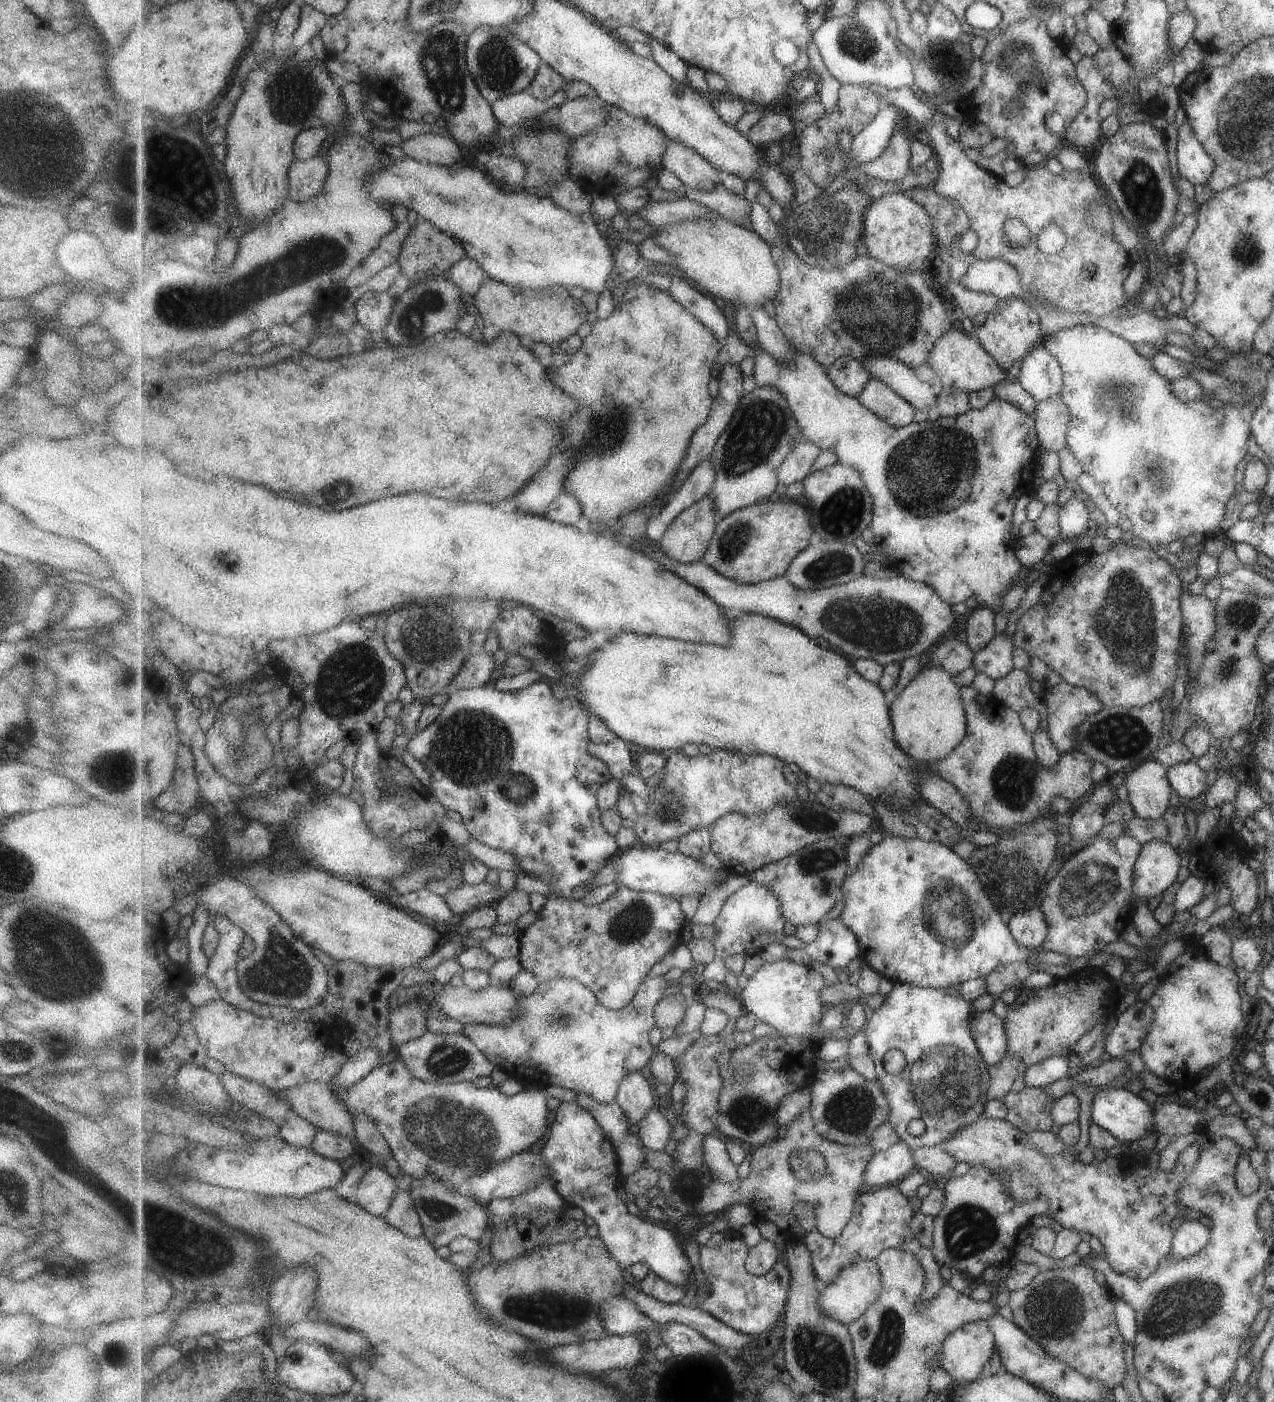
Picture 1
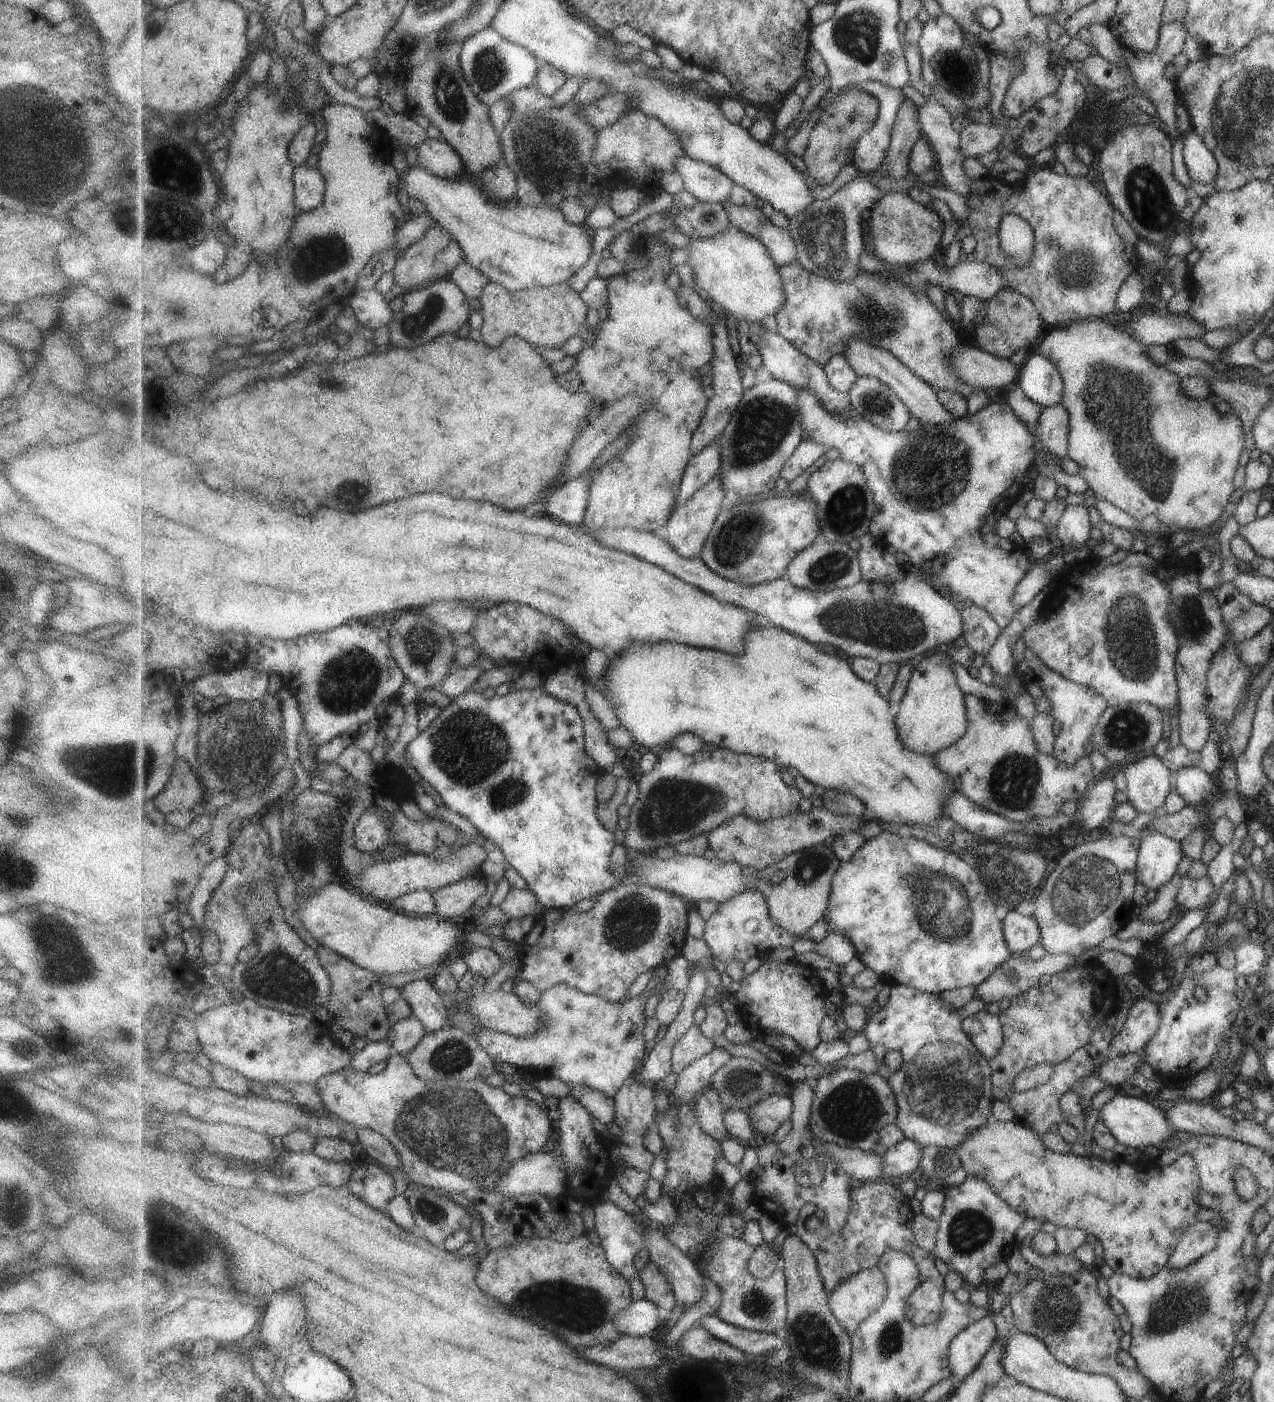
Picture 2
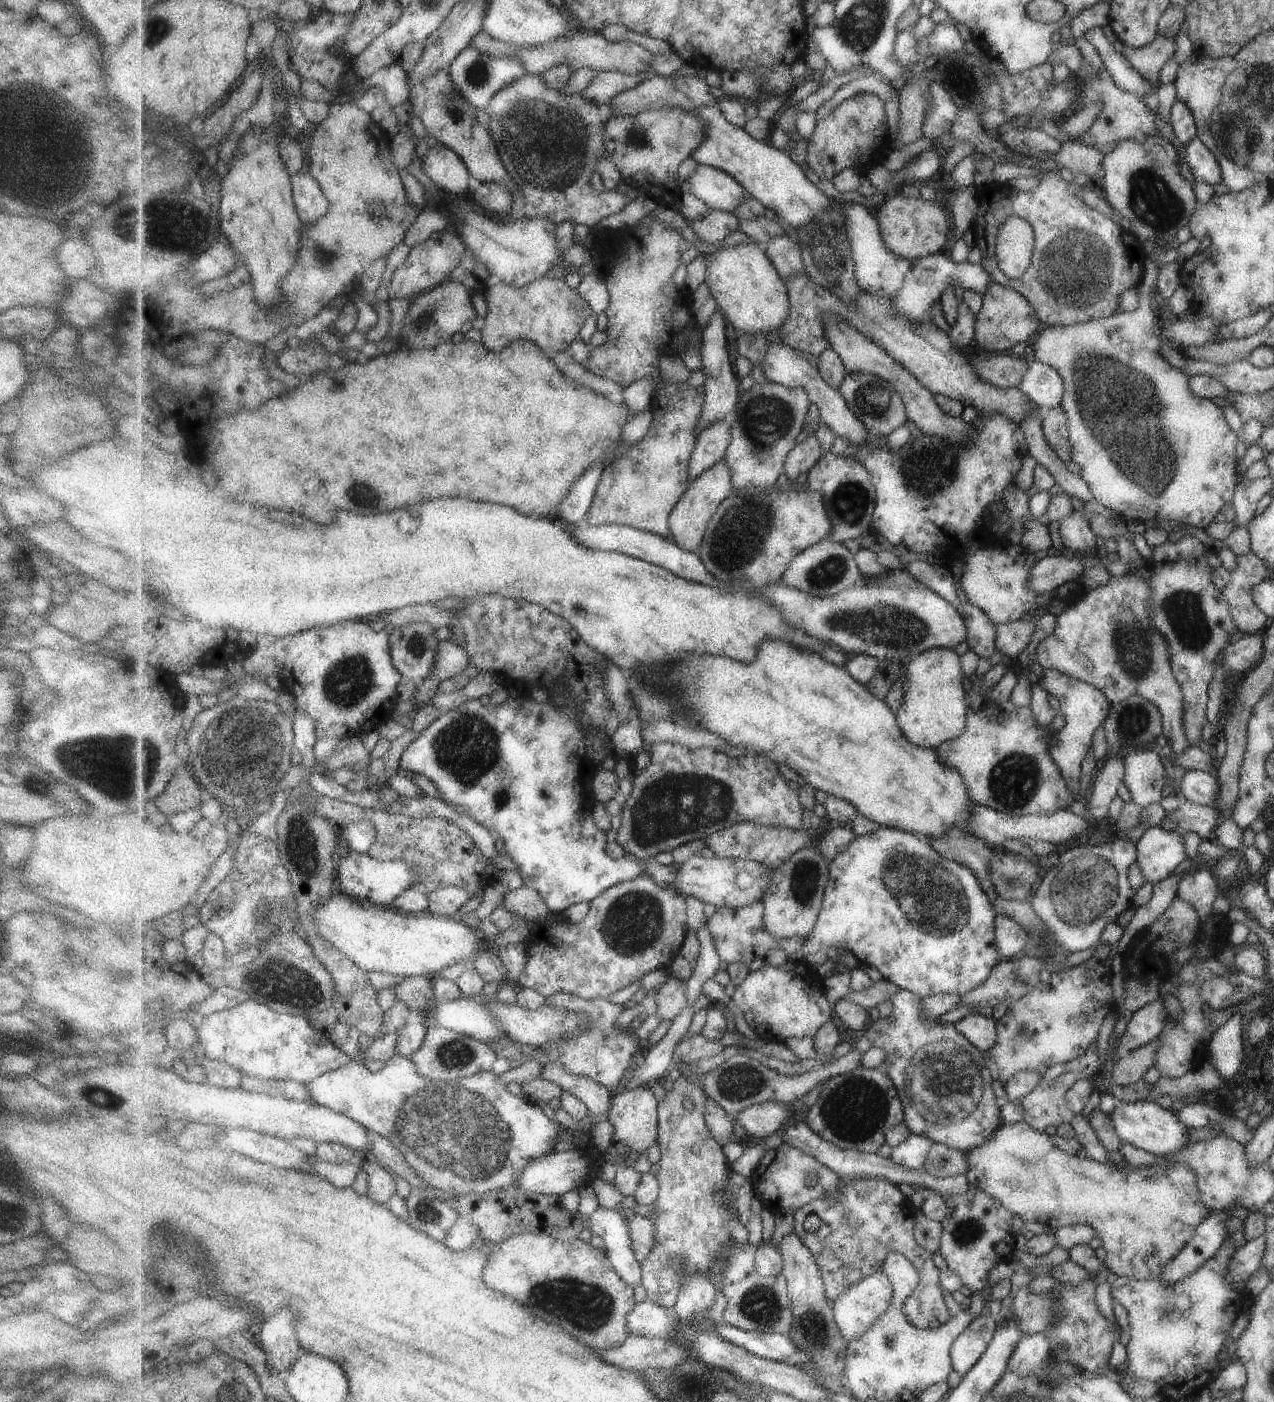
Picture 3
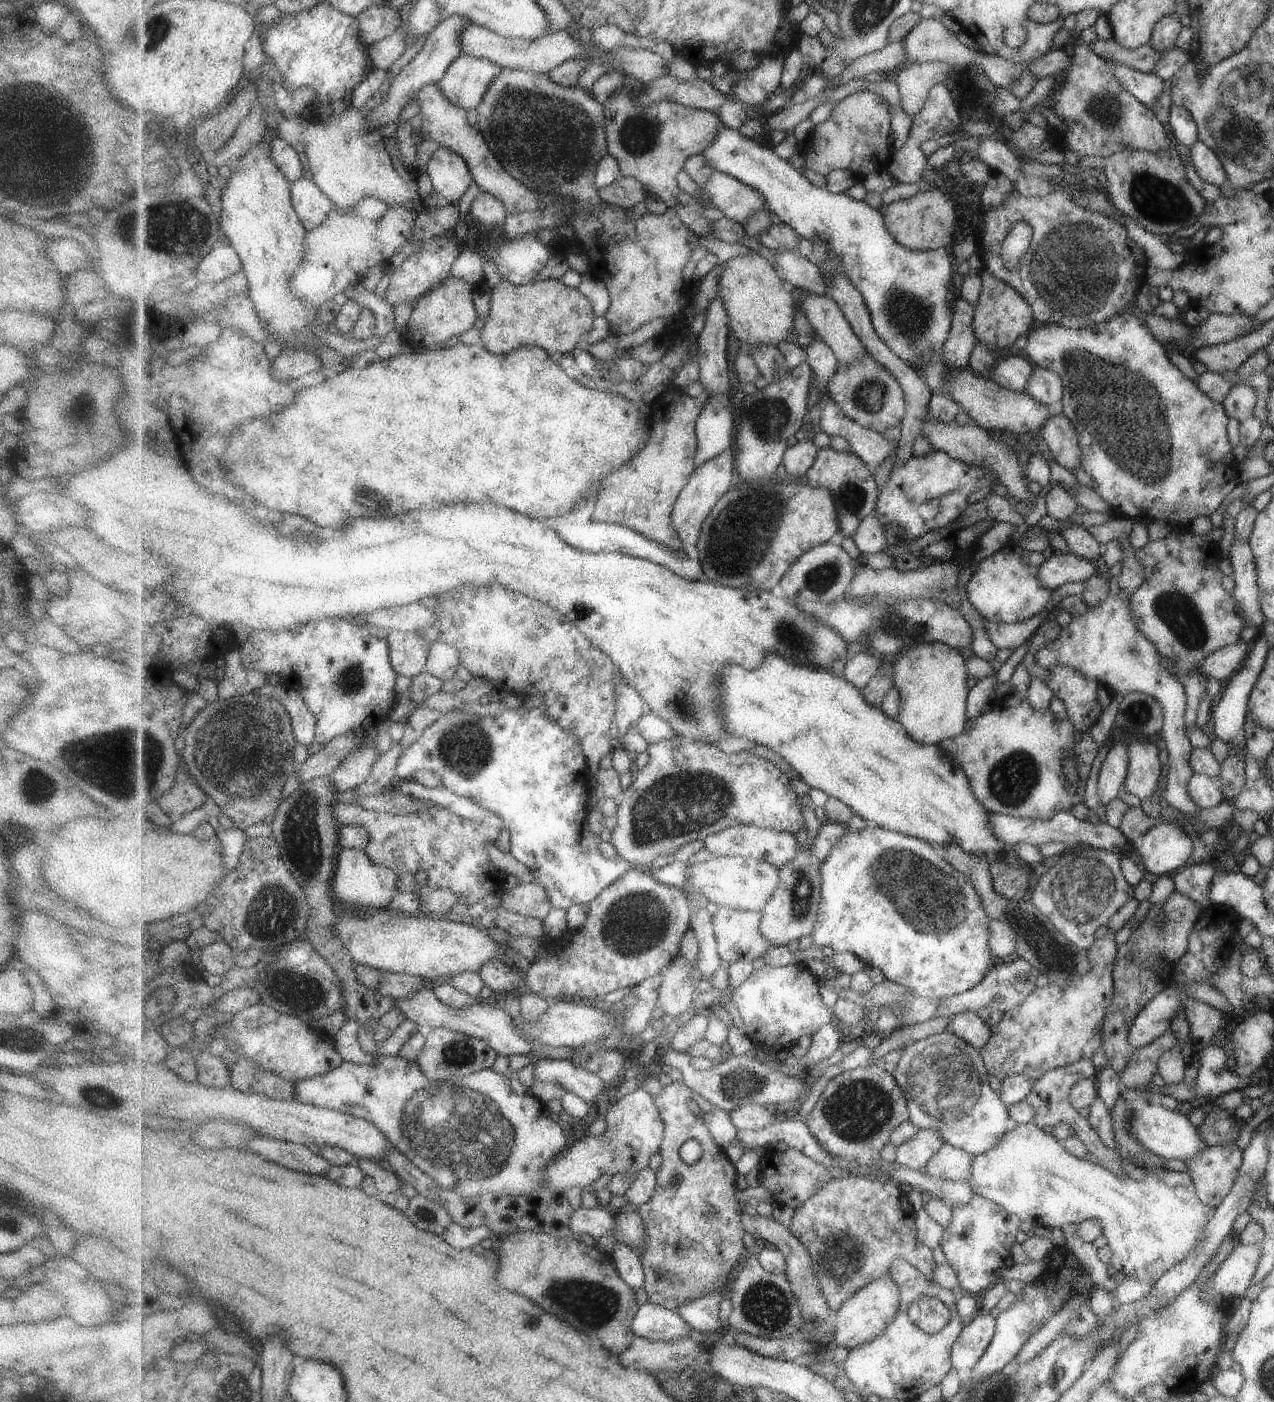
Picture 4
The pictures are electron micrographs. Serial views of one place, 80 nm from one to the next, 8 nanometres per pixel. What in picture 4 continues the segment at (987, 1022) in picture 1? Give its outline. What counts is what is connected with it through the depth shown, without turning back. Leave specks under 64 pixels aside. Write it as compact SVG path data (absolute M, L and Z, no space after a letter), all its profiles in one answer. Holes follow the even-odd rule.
M961 1012L950 1018L946 1031L981 1050L991 1038L991 1027L977 1012Z

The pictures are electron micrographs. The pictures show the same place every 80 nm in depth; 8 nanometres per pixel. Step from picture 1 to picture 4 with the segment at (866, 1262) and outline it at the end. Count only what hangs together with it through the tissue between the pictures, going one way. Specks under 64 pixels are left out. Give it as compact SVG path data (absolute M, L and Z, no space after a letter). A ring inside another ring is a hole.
M881 1276L881 1278L865 1284L849 1300L845 1300L845 1303L841 1304L837 1311L833 1312L836 1321L835 1345L851 1350L877 1338L887 1328L887 1324L895 1320L895 1316L899 1312L899 1304L899 1288L891 1276Z

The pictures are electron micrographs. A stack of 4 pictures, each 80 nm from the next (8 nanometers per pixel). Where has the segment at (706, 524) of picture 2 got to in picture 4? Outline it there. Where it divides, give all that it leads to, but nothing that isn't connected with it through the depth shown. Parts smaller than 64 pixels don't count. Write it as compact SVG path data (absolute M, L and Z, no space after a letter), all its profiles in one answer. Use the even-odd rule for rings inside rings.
M729 448L723 454L715 456L713 460L701 464L701 467L696 468L696 472L685 486L684 491L681 492L672 513L672 524L677 530L684 548L697 545L707 516L716 507L717 502L731 490L733 476L735 476L735 472L733 472L735 470L735 454L733 452L734 449Z

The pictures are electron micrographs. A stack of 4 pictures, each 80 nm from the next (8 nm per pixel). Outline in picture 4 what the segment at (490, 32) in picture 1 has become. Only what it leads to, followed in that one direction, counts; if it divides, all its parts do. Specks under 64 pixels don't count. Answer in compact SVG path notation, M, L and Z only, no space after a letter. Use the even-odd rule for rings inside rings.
M465 52L453 62L439 88L451 102L469 112L480 107L489 86L503 74L503 70L505 68L497 62Z

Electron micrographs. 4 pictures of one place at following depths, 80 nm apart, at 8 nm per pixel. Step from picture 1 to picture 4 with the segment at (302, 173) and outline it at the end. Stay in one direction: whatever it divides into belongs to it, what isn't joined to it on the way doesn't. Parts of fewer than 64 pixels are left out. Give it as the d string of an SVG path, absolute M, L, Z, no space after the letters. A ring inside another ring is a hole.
M309 175L292 184L292 202L307 230L315 230L324 224L334 210L333 202L323 194Z

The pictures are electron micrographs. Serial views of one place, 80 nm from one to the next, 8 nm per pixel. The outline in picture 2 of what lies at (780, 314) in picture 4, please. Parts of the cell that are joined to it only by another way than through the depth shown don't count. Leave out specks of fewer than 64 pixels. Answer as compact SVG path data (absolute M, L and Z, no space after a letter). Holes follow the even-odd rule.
M731 226L727 232L721 232L713 238L693 238L689 236L689 243L683 248L687 252L687 264L693 272L695 287L715 305L730 312L738 321L759 322L769 315L777 315L777 312L785 306L787 295L784 290L784 281L780 277L780 267L775 263L773 256L769 254L767 246L757 236L751 236L735 226Z

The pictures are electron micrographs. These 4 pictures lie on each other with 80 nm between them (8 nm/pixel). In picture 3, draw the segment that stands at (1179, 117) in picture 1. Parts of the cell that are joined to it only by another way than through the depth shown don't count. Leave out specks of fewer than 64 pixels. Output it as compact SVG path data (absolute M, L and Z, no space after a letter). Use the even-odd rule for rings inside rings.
M1196 138L1184 145L1184 158L1195 182L1215 185L1221 183L1221 174L1211 152Z

